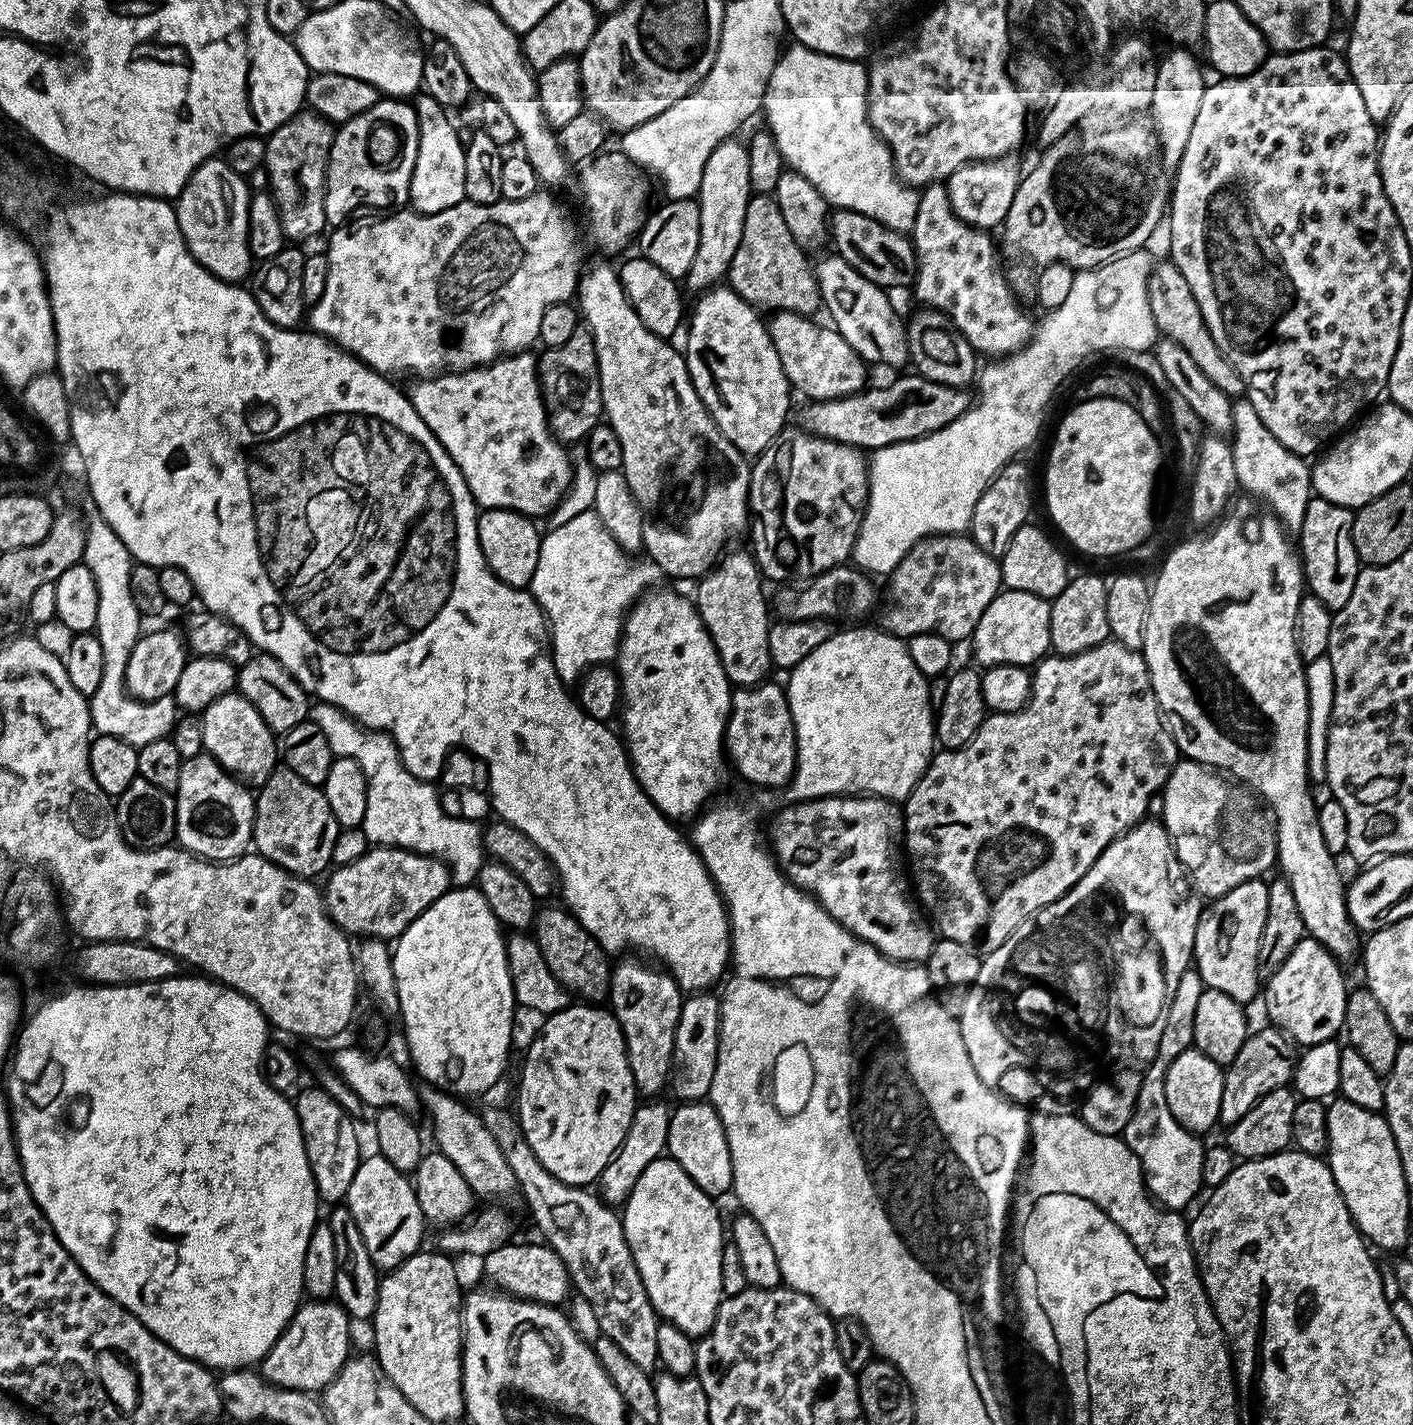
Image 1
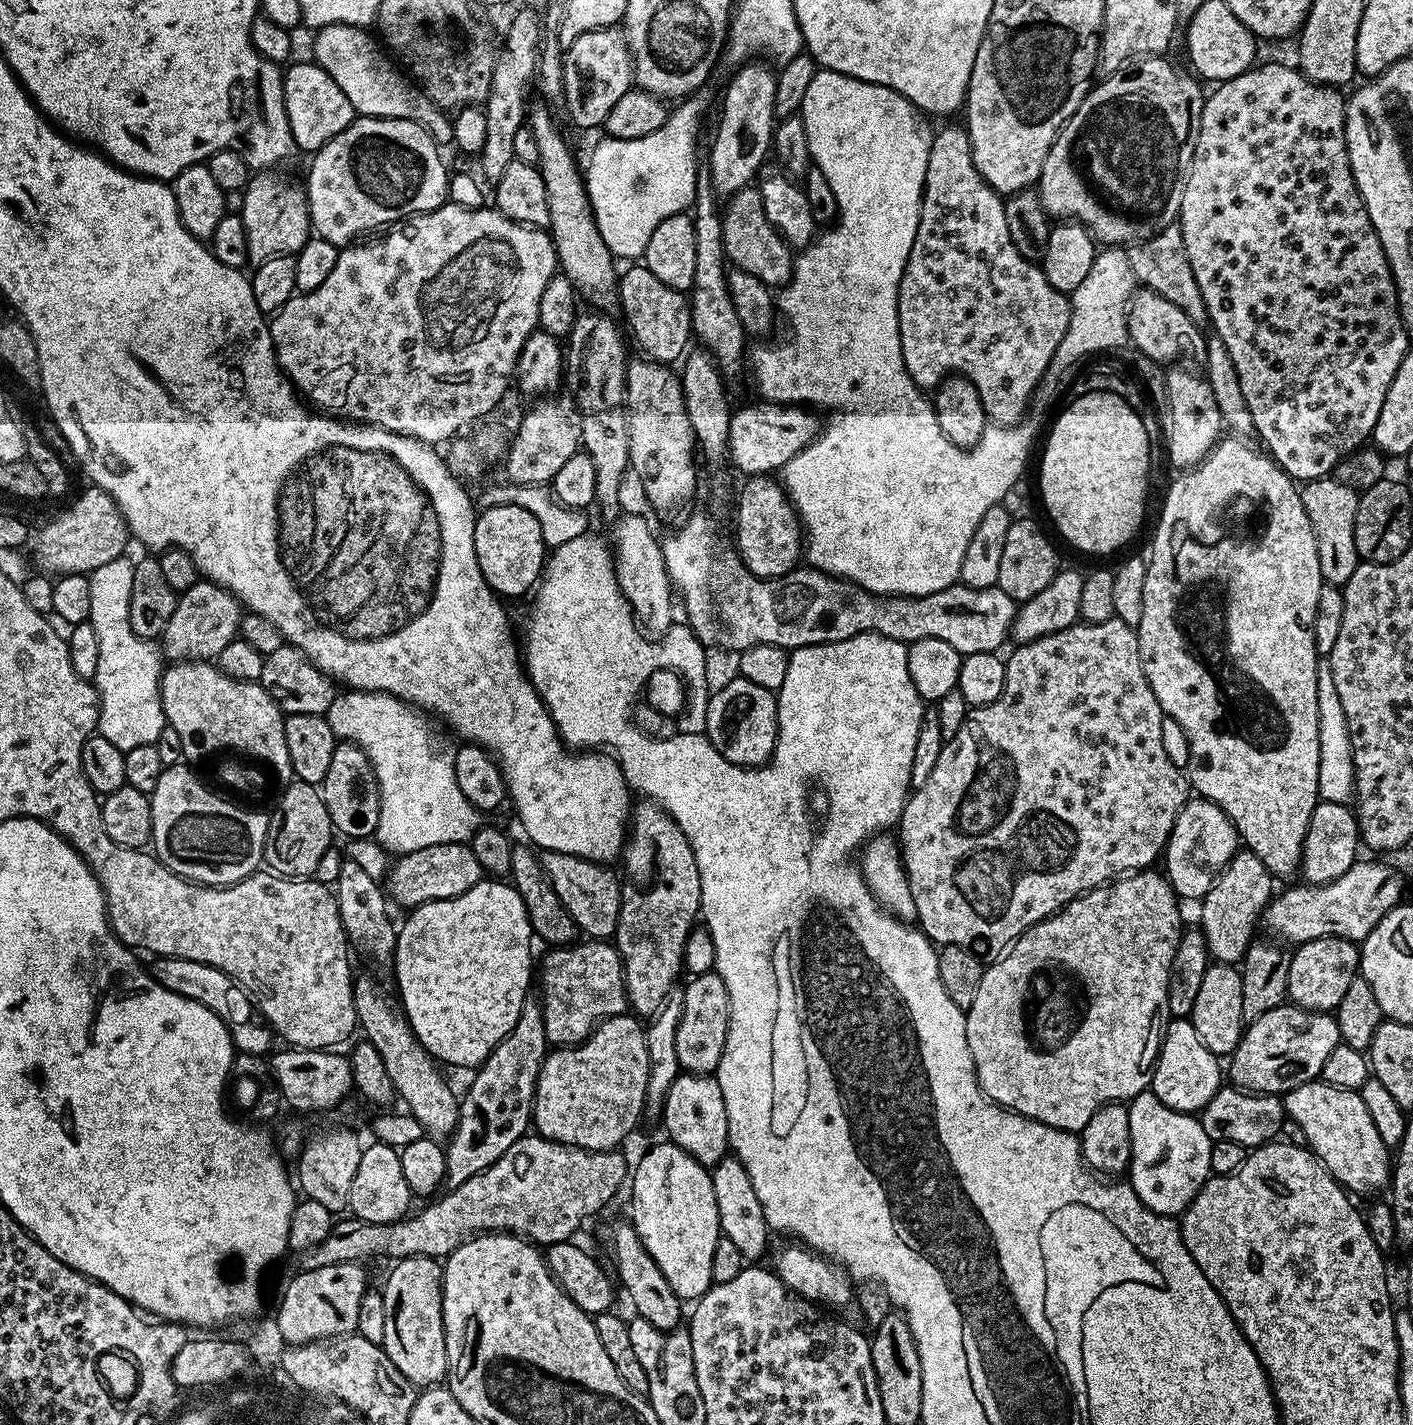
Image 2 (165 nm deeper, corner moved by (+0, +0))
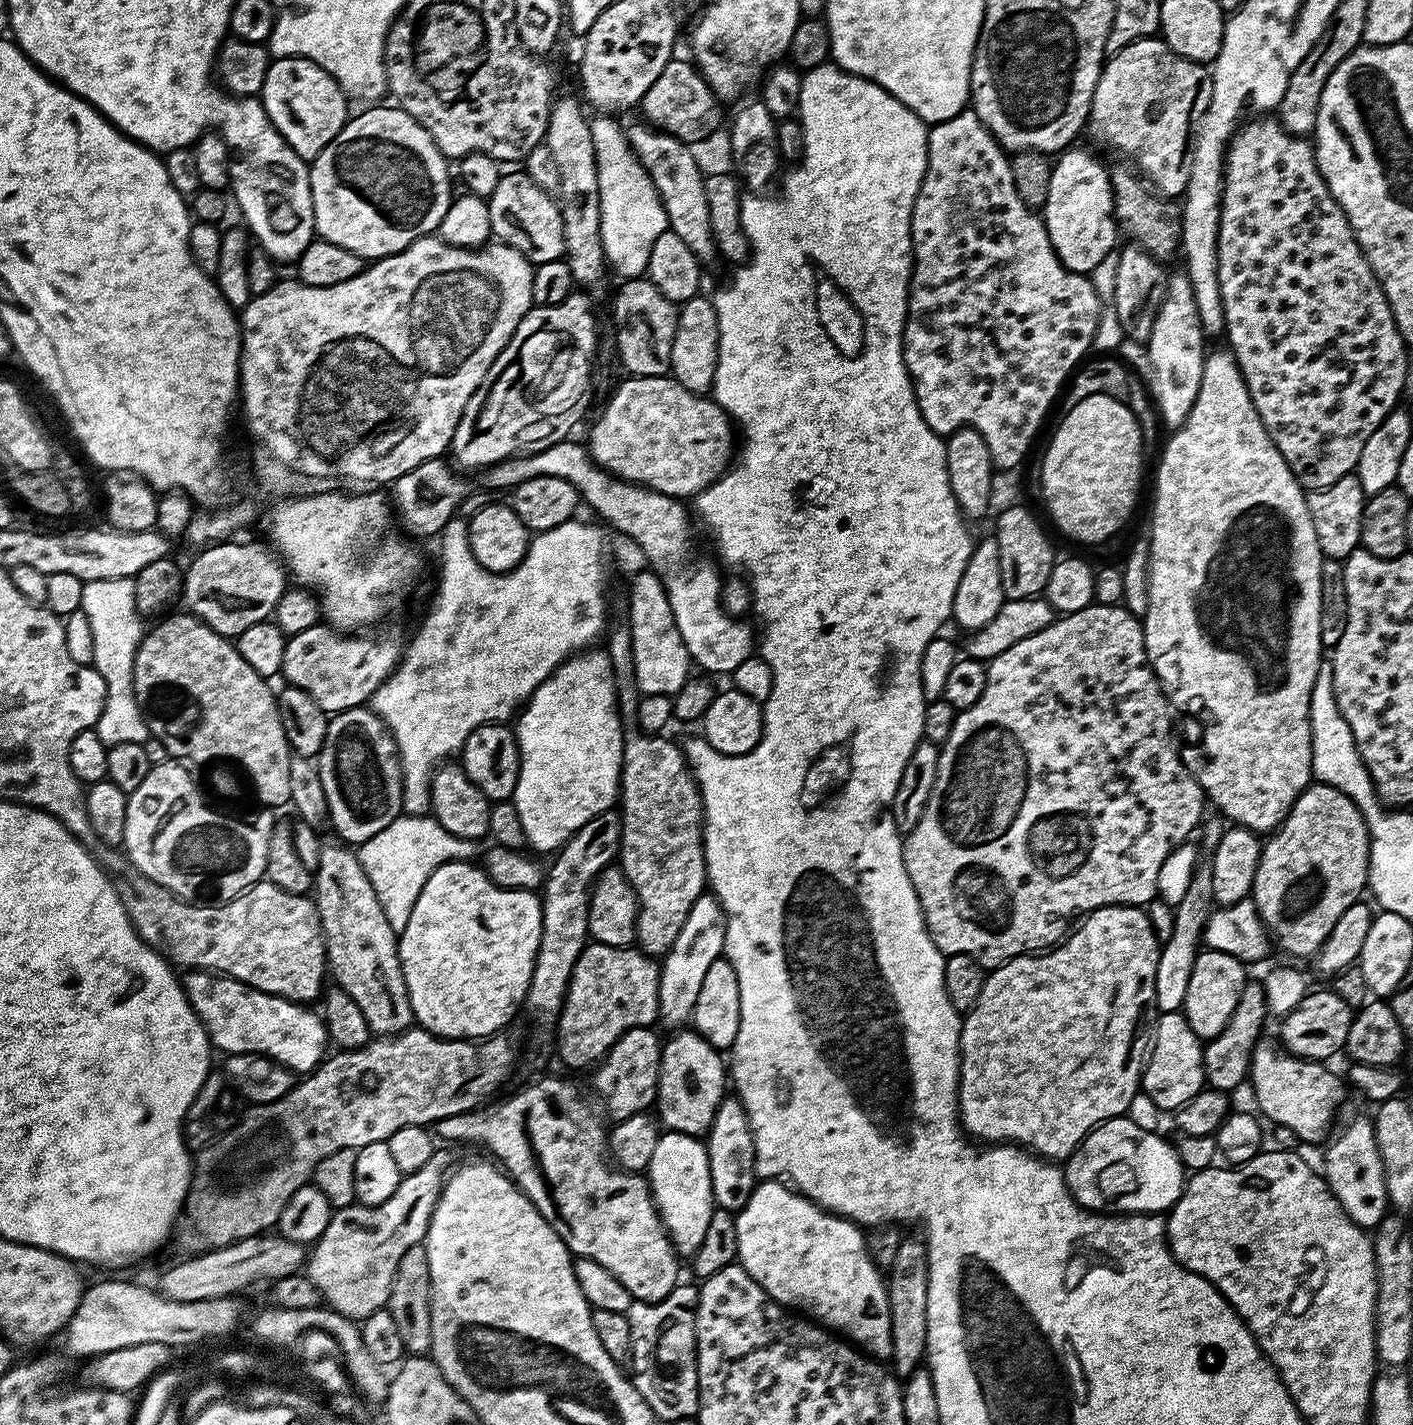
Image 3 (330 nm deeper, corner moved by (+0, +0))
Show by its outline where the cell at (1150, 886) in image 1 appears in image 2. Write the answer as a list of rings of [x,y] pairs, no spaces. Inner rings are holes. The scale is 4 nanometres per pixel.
[[[1156,870],[1133,871],[1131,874],[1109,883],[1107,886],[1093,888],[1092,891],[1084,893],[1083,896],[1078,897],[1076,900],[1071,900],[1069,904],[1064,905],[1053,916],[1048,916],[1045,920],[1039,920],[1034,927],[1027,928],[999,960],[993,960],[985,967],[982,982],[978,982],[978,992],[974,994],[974,1002],[966,1010],[966,1042],[970,1046],[970,1054],[974,1058],[974,1070],[980,1083],[980,1090],[989,1100],[993,1100],[1001,1108],[1010,1108],[1020,1116],[1037,1120],[1046,1126],[1054,1126],[1063,1132],[1079,1134],[1086,1126],[1086,1122],[1090,1122],[1090,1118],[1094,1118],[1094,1114],[1103,1104],[1127,1102],[1134,1099],[1138,1093],[1149,1091],[1152,1083],[1150,1069],[1155,1065],[1162,1039],[1160,1019],[1169,1015],[1168,979],[1170,978],[1170,966],[1174,962],[1174,954],[1182,931],[1180,908],[1176,903],[1178,903],[1178,897],[1172,891],[1172,885],[1168,883],[1161,873],[1159,876]],[[1046,963],[1061,963],[1072,968],[1077,983],[1083,988],[1083,991],[1085,988],[1089,1002],[1085,1018],[1083,1015],[1076,1025],[1074,1039],[1062,1050],[1058,1051],[1056,1055],[1037,1055],[1028,1049],[1020,1018],[1020,1006],[1021,1000],[1024,998],[1025,981],[1028,980],[1028,976],[1033,969],[1040,968],[1041,964]]]

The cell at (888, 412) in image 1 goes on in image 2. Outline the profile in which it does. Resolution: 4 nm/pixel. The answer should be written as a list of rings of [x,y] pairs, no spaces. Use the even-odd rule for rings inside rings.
[[[755,402],[749,408],[736,408],[728,435],[728,460],[745,477],[763,476],[783,469],[794,454],[798,454],[815,440],[822,424],[816,421],[817,413],[798,404],[770,404]]]

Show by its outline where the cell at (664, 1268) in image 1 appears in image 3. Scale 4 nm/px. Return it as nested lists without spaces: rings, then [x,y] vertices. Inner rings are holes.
[[[661,1131],[658,1138],[658,1146],[654,1146],[654,1155],[650,1158],[650,1166],[646,1169],[648,1189],[652,1192],[652,1201],[672,1239],[677,1253],[681,1257],[690,1258],[702,1246],[702,1237],[706,1234],[706,1226],[710,1226],[710,1218],[714,1211],[716,1199],[712,1193],[712,1179],[710,1178],[710,1162],[708,1161],[708,1150],[703,1139],[682,1134],[681,1132]]]

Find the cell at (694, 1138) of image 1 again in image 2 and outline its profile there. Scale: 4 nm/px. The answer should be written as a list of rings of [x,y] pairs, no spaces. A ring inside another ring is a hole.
[[[715,1075],[677,1076],[664,1099],[663,1120],[664,1128],[668,1131],[667,1139],[686,1150],[686,1154],[690,1154],[705,1168],[715,1168],[719,1160],[729,1155],[726,1102],[722,1102],[722,1086],[718,1086]]]

